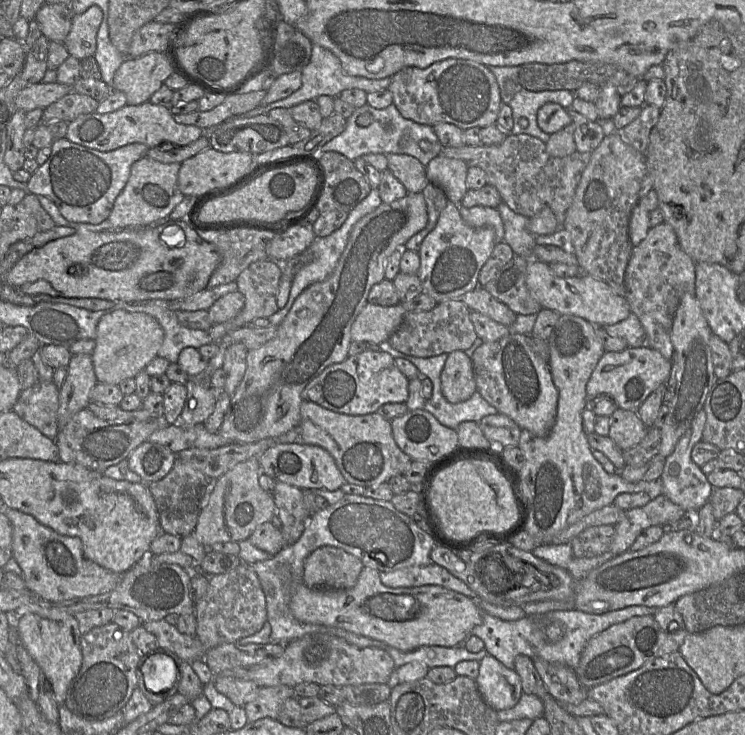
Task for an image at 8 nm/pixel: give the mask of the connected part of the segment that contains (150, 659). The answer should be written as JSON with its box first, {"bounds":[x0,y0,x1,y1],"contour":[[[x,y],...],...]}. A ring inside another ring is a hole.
{"bounds":[139,649,177,692],"contour":[[[160,649],[142,654],[139,668],[144,683],[151,692],[164,692],[177,682],[177,666],[174,660],[174,655]]]}

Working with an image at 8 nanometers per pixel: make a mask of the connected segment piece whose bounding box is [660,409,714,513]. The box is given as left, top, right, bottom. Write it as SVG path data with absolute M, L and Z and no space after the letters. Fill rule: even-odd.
M703 409L698 413L690 427L679 439L674 451L665 459L664 469L660 477L663 486L662 494L688 513L696 513L704 506L709 501L714 489L709 484L707 476L691 458L693 447L698 442L702 441L705 422L706 413Z

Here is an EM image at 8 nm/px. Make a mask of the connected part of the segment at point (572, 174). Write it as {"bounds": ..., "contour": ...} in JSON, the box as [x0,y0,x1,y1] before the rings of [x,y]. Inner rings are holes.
{"bounds":[440,133,591,227],"contour":[[[508,133],[498,145],[442,147],[440,155],[462,160],[468,167],[481,168],[487,183],[494,186],[502,201],[518,214],[531,218],[543,207],[550,207],[560,227],[563,227],[581,175],[591,158],[591,153],[579,151],[562,158],[553,157],[547,152],[546,143],[526,133]]]}

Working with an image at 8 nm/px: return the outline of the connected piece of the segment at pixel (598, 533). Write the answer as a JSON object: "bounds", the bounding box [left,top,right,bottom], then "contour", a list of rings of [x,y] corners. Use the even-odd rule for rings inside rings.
{"bounds":[569,525,614,558],"contour":[[[614,525],[592,526],[575,536],[569,545],[577,558],[592,558],[609,551],[614,534]]]}

